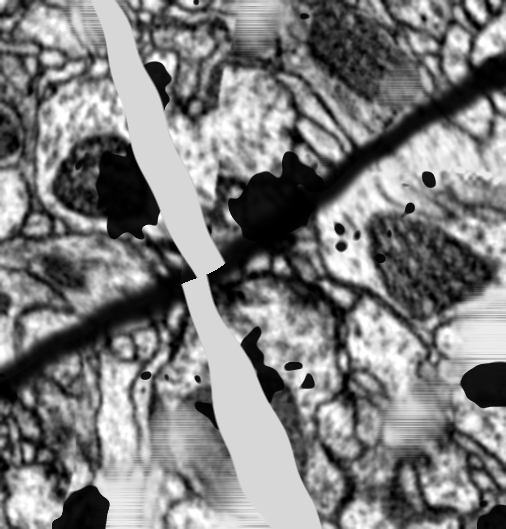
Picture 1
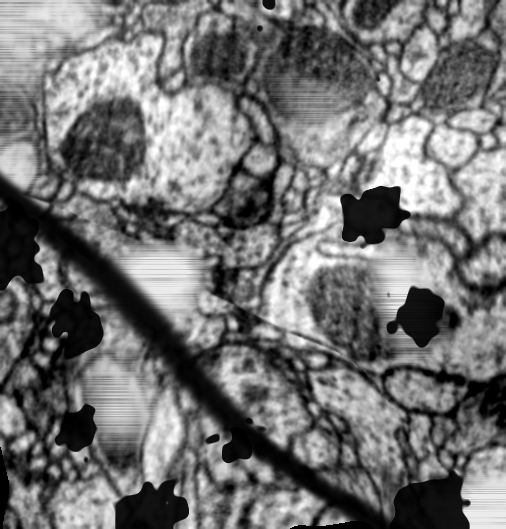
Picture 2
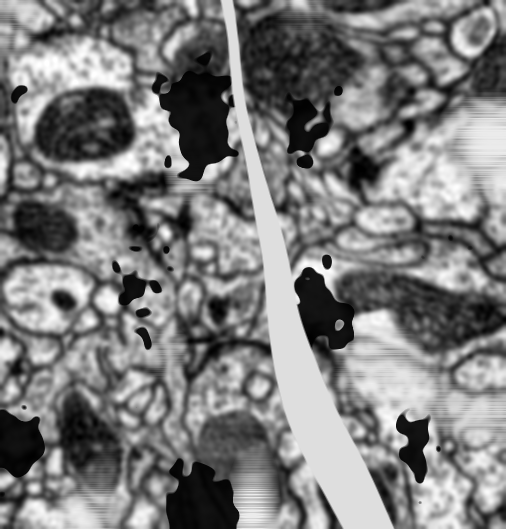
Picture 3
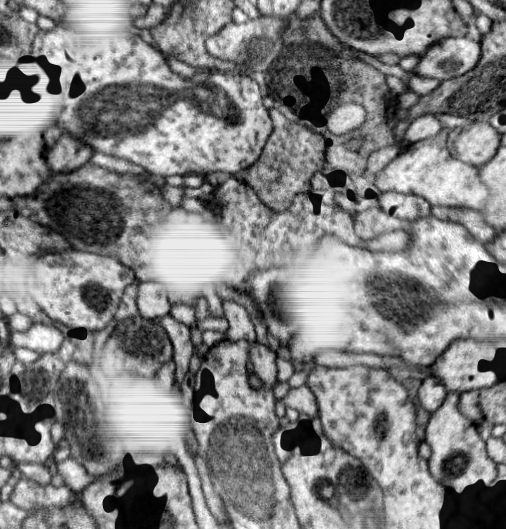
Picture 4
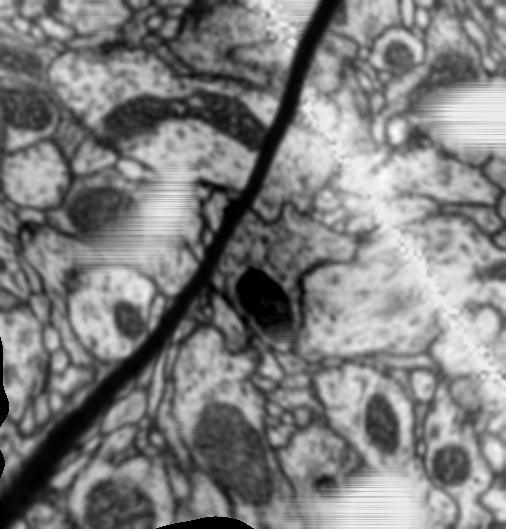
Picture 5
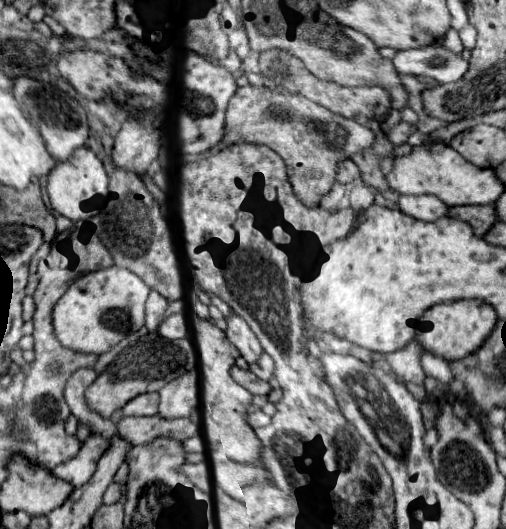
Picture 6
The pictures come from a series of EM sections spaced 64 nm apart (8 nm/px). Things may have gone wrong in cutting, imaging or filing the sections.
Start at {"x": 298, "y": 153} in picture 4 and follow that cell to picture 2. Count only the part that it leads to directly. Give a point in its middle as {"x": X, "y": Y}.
{"x": 243, "y": 204}

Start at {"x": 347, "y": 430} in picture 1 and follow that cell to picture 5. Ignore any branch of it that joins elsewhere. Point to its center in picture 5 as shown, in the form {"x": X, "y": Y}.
{"x": 278, "y": 437}

